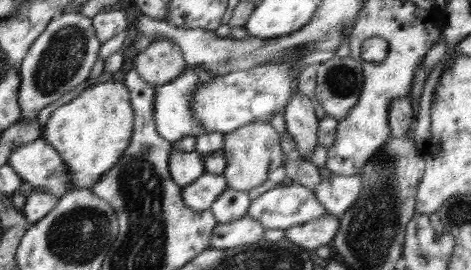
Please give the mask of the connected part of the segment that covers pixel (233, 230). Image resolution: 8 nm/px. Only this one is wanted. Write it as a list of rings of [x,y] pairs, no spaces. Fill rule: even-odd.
[[[245,215],[231,223],[219,222],[211,235],[211,249],[230,249],[244,244],[262,241],[263,229],[261,222]]]

